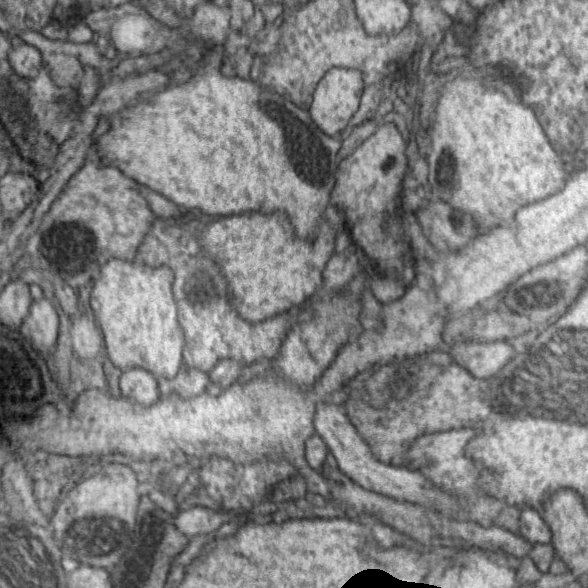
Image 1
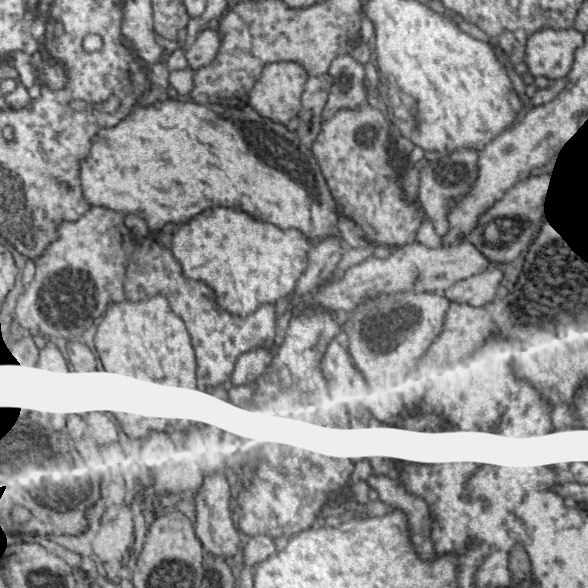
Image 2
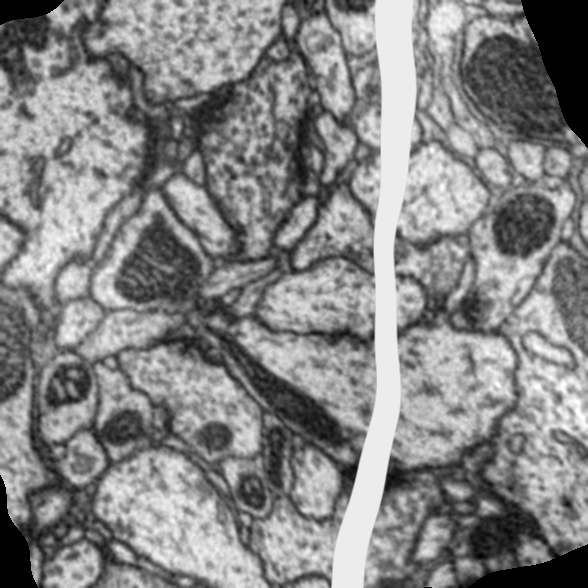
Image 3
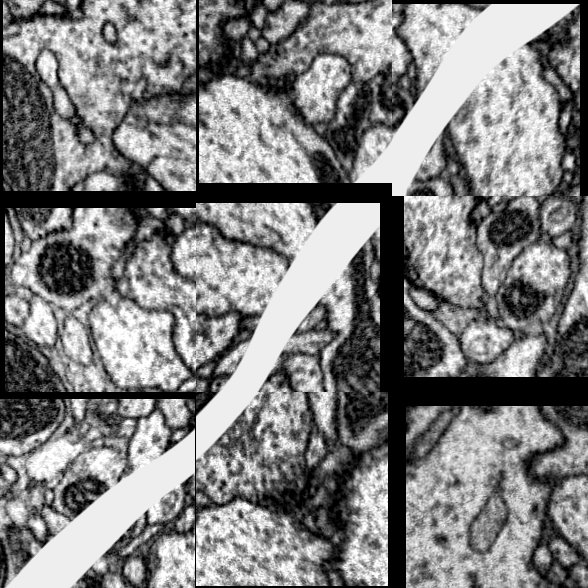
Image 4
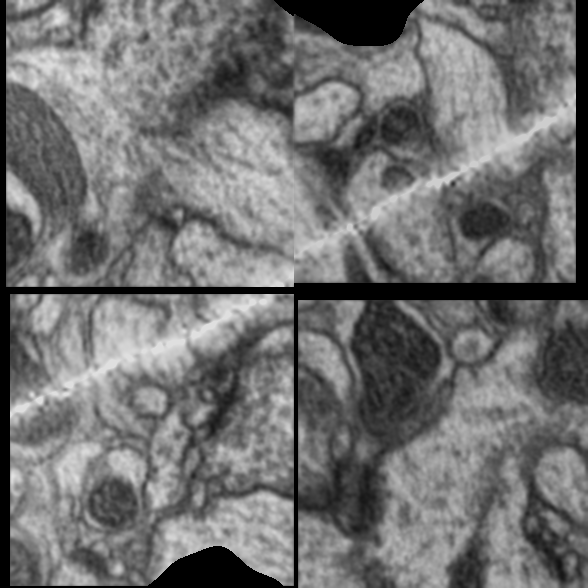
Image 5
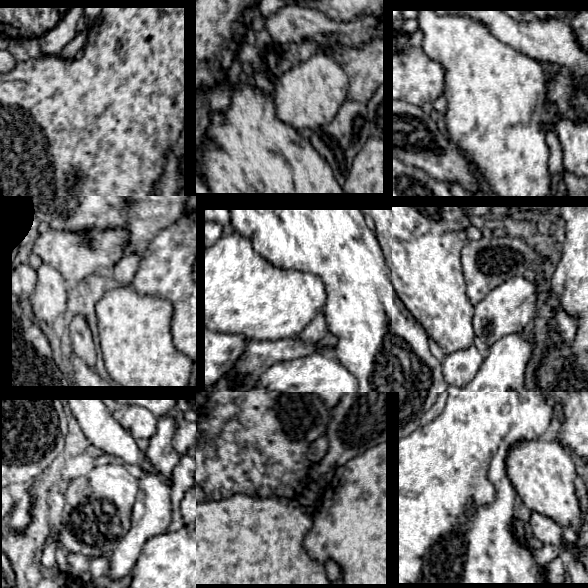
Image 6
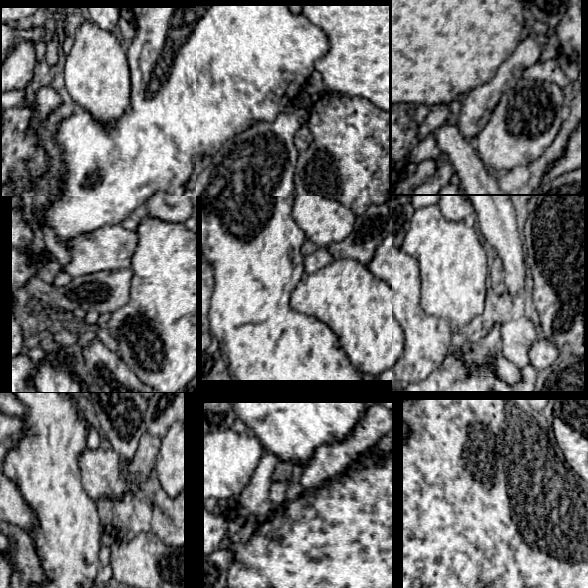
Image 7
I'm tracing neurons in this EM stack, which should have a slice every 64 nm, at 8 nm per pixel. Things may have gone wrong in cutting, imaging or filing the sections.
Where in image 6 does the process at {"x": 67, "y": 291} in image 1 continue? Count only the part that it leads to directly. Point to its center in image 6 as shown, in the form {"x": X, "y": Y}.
{"x": 81, "y": 337}

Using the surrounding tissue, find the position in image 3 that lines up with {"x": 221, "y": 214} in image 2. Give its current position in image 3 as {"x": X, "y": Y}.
{"x": 356, "y": 338}

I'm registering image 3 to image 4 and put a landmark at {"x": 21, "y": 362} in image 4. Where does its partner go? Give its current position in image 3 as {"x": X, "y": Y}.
{"x": 529, "y": 120}

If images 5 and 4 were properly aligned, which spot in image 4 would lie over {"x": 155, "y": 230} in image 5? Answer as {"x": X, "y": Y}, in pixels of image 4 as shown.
{"x": 146, "y": 240}

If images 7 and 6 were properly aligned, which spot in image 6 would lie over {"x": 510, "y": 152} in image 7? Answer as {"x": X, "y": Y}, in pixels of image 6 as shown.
{"x": 103, "y": 479}

